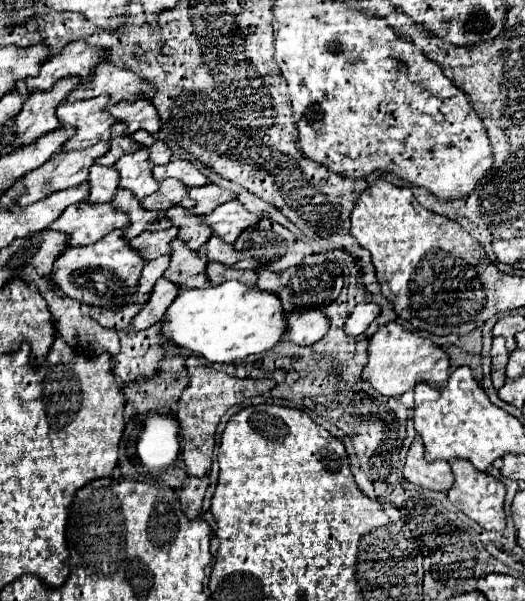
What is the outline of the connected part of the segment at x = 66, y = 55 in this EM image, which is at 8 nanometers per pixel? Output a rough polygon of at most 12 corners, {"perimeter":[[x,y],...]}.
{"perimeter":[[68,43],[44,61],[28,91],[46,91],[64,77],[90,77],[100,47]]}

